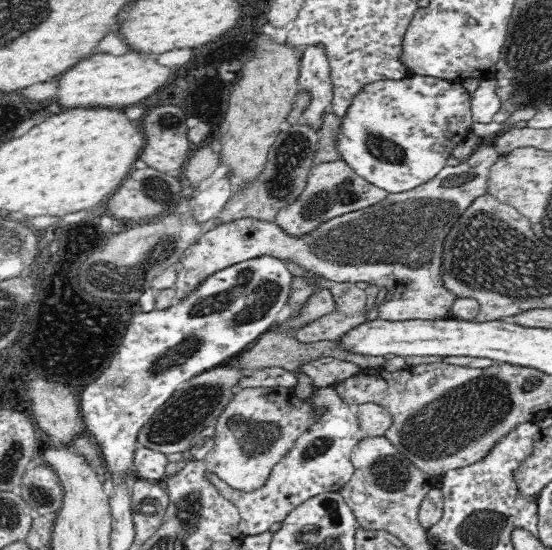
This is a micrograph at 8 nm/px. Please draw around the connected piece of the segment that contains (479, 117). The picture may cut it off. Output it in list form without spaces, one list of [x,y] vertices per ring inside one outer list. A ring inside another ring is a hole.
[[[482,80],[471,94],[471,118],[473,122],[490,124],[500,110],[500,97],[496,94],[496,81]]]

